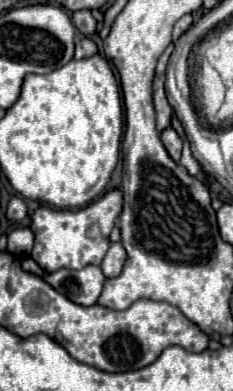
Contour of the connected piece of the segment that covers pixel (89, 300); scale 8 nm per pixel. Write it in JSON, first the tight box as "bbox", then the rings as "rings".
{"bbox":[23,258,105,306],"rings":[[[25,258],[23,268],[41,276],[45,282],[49,282],[59,294],[67,296],[71,302],[81,306],[93,306],[99,300],[99,292],[103,290],[105,276],[99,266],[87,266],[81,270],[59,270],[53,274],[47,274],[37,266],[35,260]]]}

